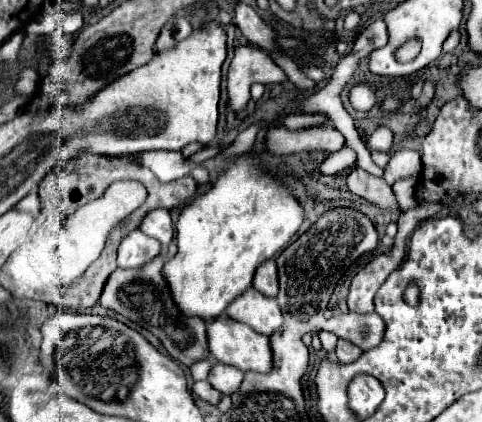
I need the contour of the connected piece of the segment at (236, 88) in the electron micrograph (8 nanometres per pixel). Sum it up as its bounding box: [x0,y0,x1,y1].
[228,46,288,112]

